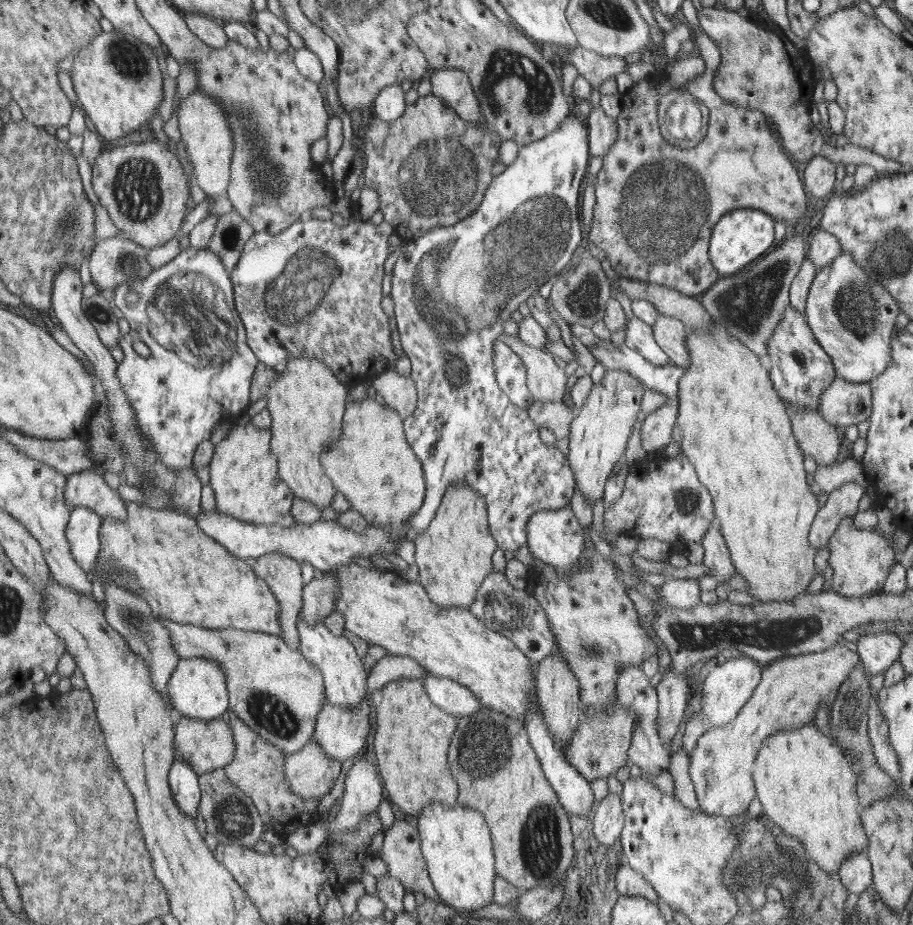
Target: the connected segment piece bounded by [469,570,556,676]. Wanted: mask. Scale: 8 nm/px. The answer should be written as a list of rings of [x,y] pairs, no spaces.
[[[494,570],[487,576],[469,609],[488,628],[507,636],[516,643],[516,647],[528,655],[528,659],[532,662],[534,676],[538,674],[540,661],[554,651],[556,639],[554,639],[554,631],[550,627],[546,611],[527,589],[514,590],[507,582],[504,572]]]

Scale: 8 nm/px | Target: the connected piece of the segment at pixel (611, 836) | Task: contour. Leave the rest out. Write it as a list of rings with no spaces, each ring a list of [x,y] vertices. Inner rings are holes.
[[[609,792],[606,798],[596,802],[593,811],[592,830],[596,840],[610,848],[621,836],[624,826],[621,795]]]

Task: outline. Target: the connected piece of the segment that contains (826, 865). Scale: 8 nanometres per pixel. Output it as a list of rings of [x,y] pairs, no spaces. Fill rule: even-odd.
[[[813,724],[795,730],[786,730],[770,736],[756,760],[756,792],[761,802],[759,812],[782,828],[787,836],[798,838],[804,850],[824,872],[838,873],[840,864],[852,854],[862,852],[868,846],[868,838],[861,820],[862,806],[857,792],[857,775],[851,762],[841,752],[832,737],[818,731]]]

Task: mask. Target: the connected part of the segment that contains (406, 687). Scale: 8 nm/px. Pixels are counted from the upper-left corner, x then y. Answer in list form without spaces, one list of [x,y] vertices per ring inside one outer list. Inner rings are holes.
[[[400,678],[385,684],[381,691],[382,701],[376,707],[374,754],[387,800],[410,818],[423,812],[430,802],[441,801],[446,807],[458,804],[458,781],[446,760],[450,740],[457,731],[456,720],[432,702],[420,679]]]

